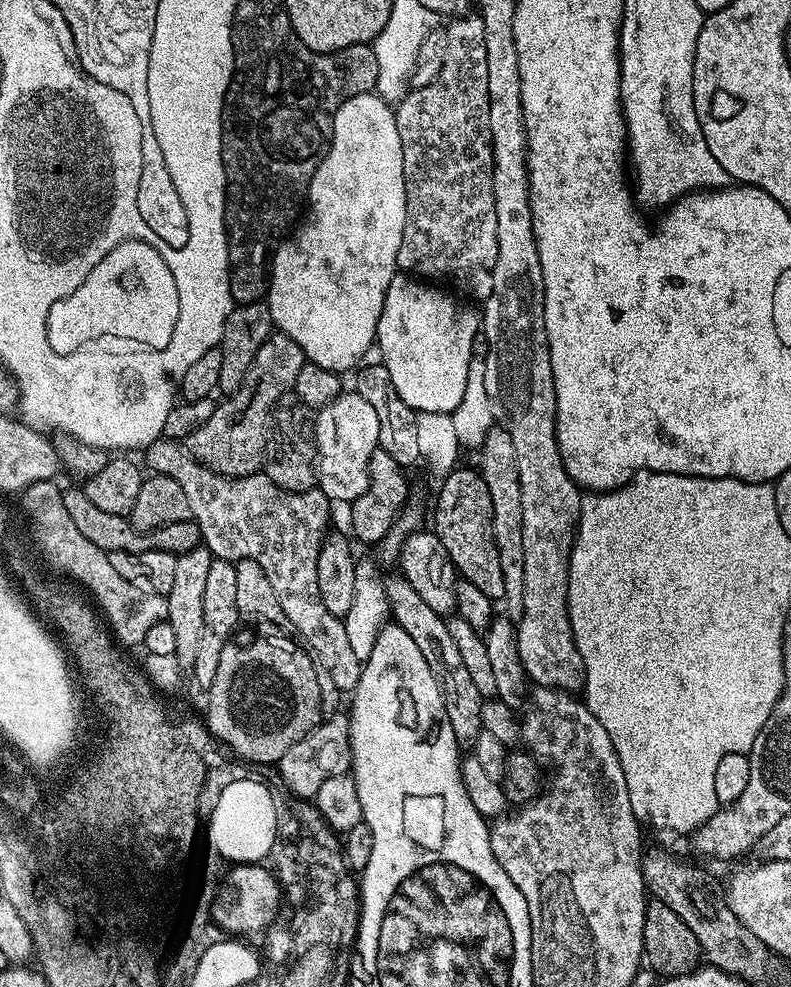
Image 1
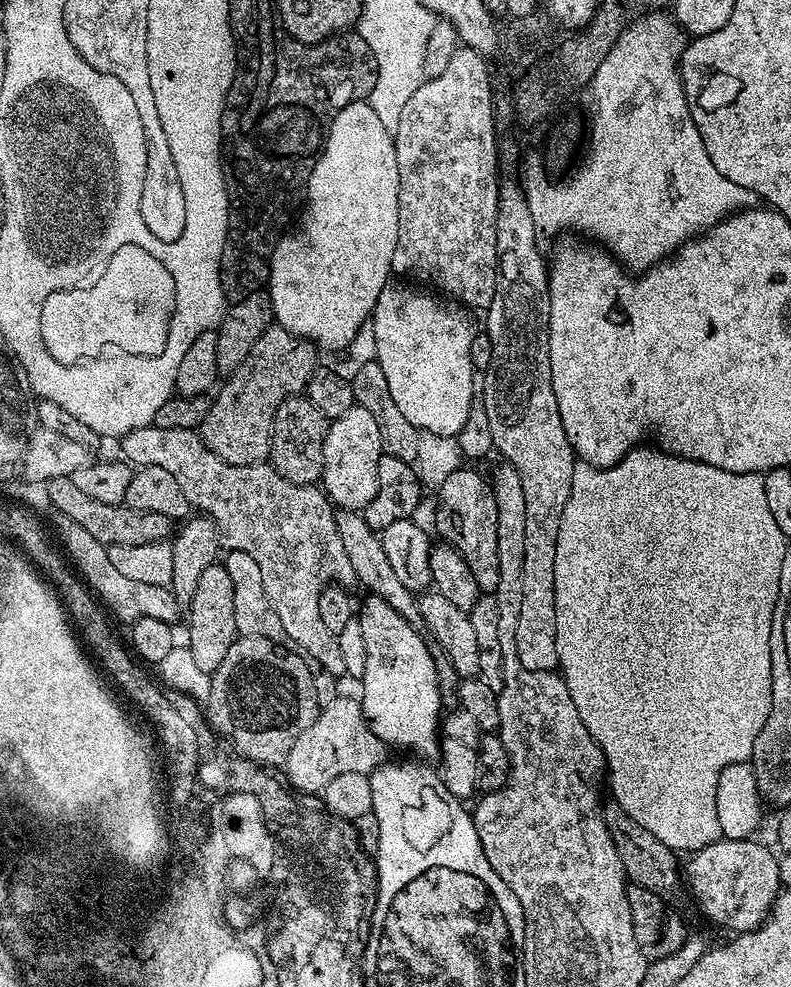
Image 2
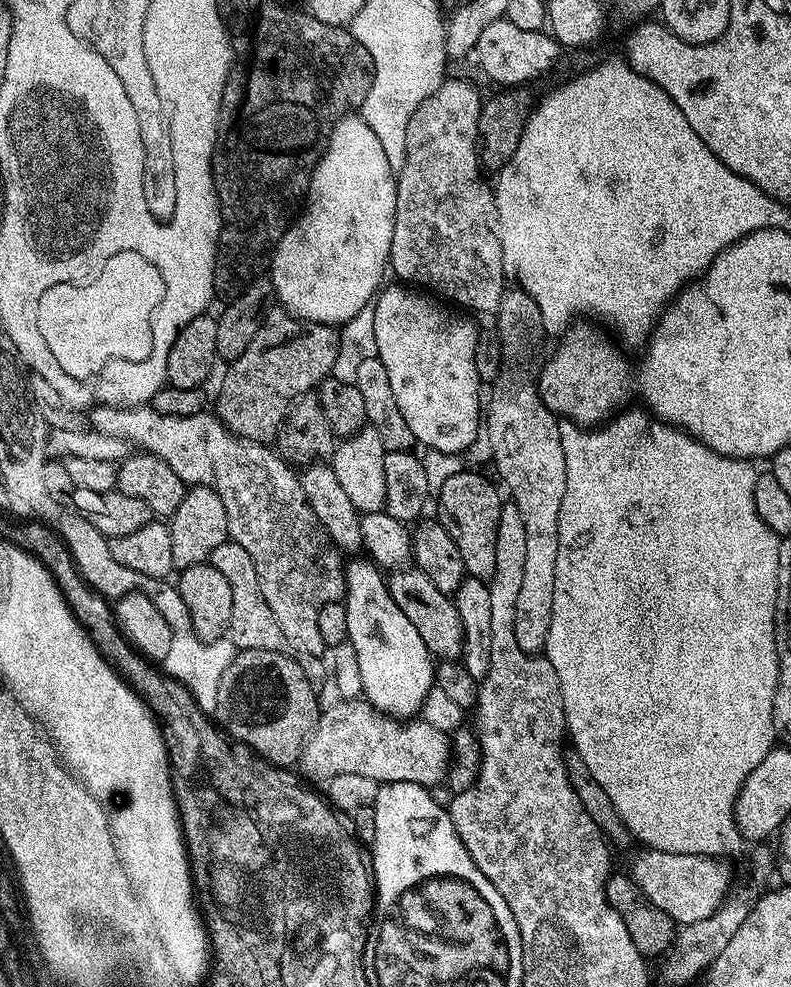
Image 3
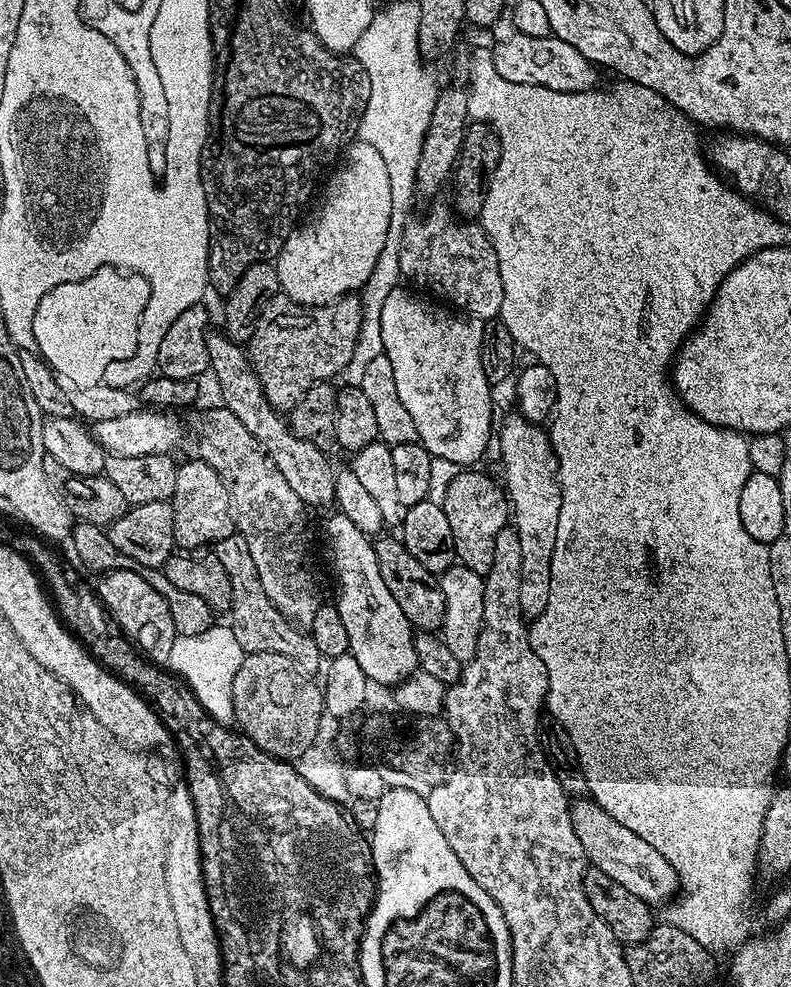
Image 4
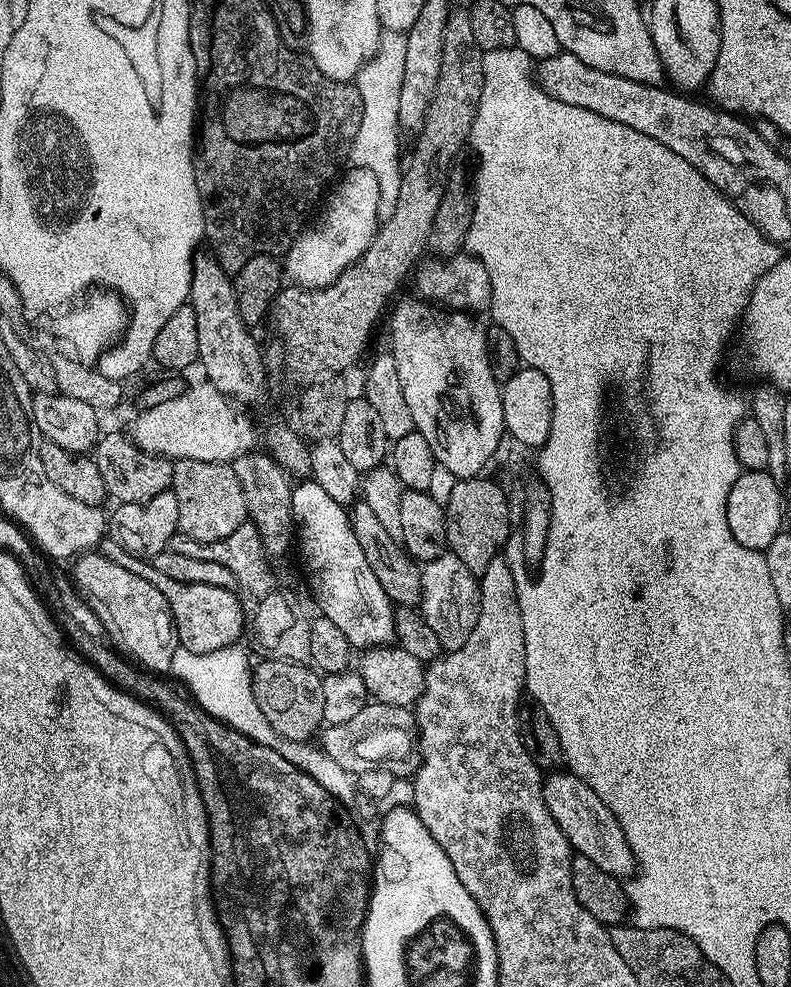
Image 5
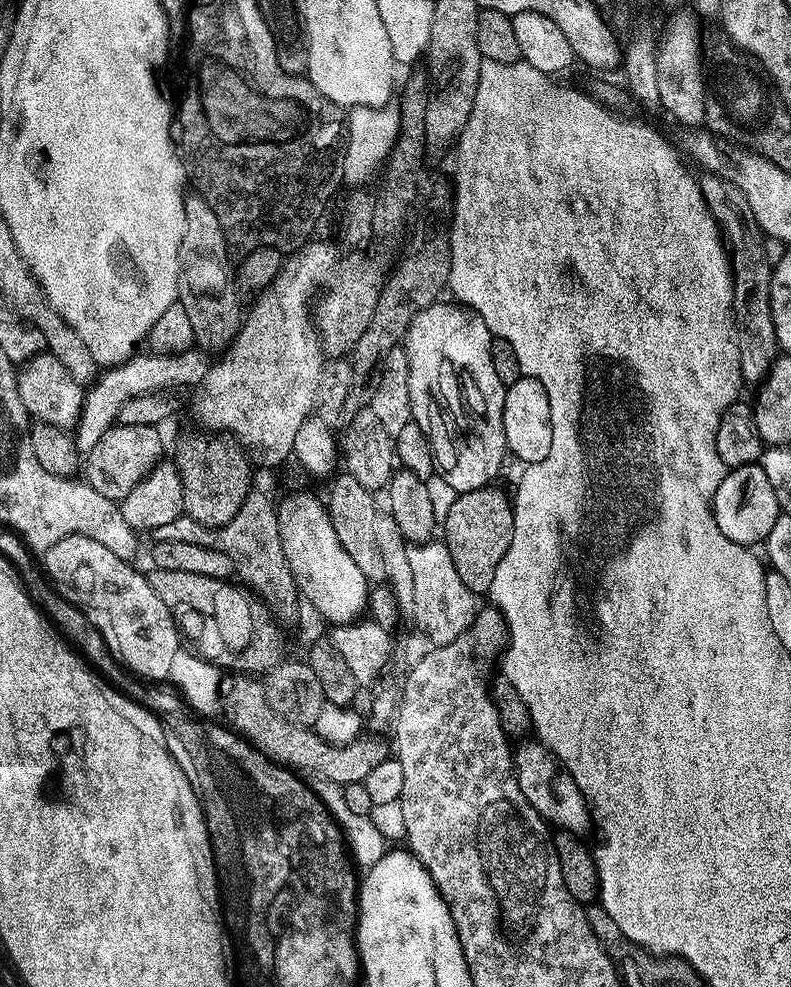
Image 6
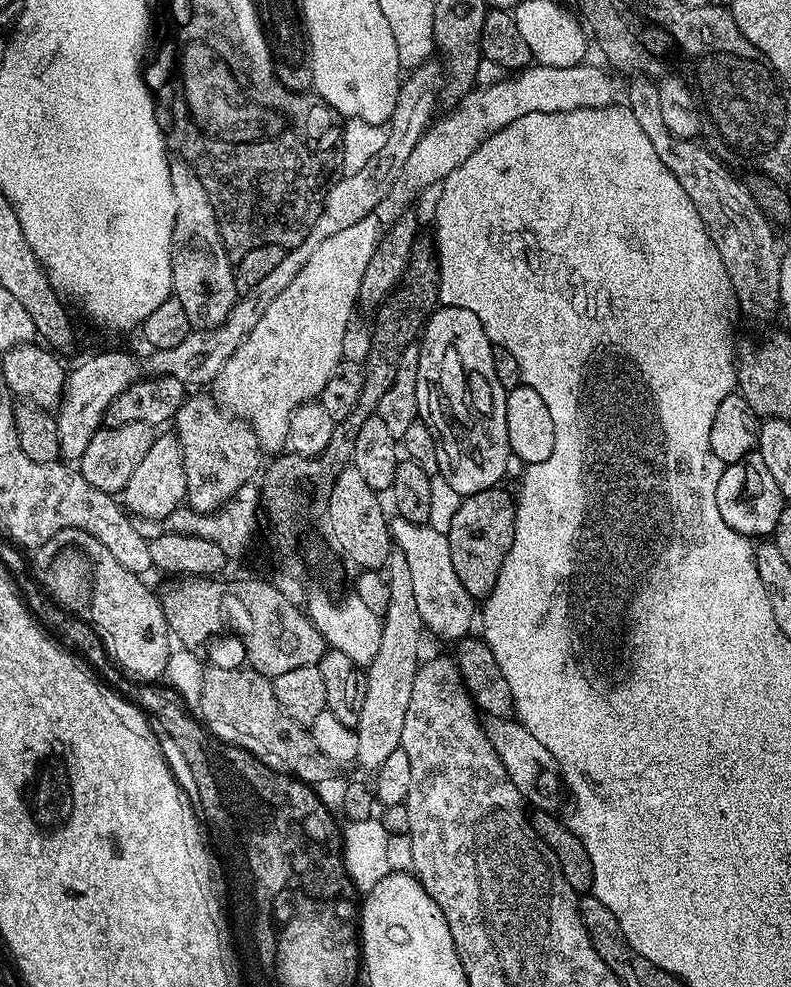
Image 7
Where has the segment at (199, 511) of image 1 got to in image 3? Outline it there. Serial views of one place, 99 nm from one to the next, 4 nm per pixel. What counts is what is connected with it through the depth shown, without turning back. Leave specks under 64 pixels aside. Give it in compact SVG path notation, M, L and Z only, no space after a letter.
M97 403L93 412L87 413L88 423L94 431L100 431L102 434L113 435L114 438L120 438L129 446L135 446L137 449L152 453L153 456L162 458L178 478L182 478L185 486L203 486L212 488L222 498L222 506L226 506L226 518L228 519L228 535L238 546L246 546L246 551L254 558L256 573L262 586L262 598L266 598L266 606L274 610L274 618L278 618L278 626L282 626L282 634L286 634L288 648L301 656L323 657L326 652L326 645L322 642L322 634L318 634L318 610L322 610L324 604L329 603L330 598L340 598L344 595L346 581L344 578L344 569L346 567L345 557L339 548L333 544L326 530L318 522L314 510L310 510L310 502L300 485L300 478L297 469L289 464L279 451L273 450L269 445L259 444L253 440L243 440L241 436L236 436L220 421L220 417L215 414L209 414L207 411L199 412L193 416L160 416L158 410L150 406L141 406L138 408L111 408L108 404Z

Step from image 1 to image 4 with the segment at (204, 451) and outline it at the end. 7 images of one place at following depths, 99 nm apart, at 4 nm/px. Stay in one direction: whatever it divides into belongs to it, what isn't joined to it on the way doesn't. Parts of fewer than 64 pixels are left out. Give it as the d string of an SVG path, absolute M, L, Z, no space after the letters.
M277 294L261 307L256 318L256 329L247 342L246 351L252 369L258 374L264 396L277 412L291 413L292 408L302 402L302 394L306 394L310 386L331 381L331 376L339 377L343 373L346 362L350 362L354 354L354 342L358 342L358 330L362 324L360 299L359 295L349 294L330 304L309 306Z

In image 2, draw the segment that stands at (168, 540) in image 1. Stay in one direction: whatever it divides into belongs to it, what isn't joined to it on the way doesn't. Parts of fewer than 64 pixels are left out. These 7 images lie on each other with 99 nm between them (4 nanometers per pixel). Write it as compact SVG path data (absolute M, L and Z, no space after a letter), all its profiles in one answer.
M62 476L49 480L46 484L48 500L57 508L60 516L70 518L70 522L78 522L82 530L87 530L93 538L104 545L117 544L118 546L142 546L145 542L168 540L174 532L174 521L166 518L166 514L143 512L137 508L129 508L124 504L107 504L97 502L87 494L82 494L78 486L74 486L71 476Z

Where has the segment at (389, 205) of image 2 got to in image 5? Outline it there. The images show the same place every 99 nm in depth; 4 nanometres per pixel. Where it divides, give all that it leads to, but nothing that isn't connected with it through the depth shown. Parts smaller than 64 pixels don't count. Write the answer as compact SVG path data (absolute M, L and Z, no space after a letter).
M364 172L353 173L336 192L324 223L311 235L304 236L296 247L287 250L286 272L292 275L291 283L301 288L324 288L333 284L359 256L364 255L376 236L381 212L382 189L377 179Z

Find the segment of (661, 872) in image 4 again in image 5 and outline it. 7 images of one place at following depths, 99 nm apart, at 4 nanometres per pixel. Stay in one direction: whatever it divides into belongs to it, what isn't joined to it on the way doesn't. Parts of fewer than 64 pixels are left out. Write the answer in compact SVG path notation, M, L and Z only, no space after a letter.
M549 771L543 777L544 801L568 843L579 855L590 858L594 866L602 866L602 870L614 877L627 877L633 871L634 857L626 842L626 834L622 834L622 826L616 821L606 802L602 802L602 798L598 798L598 794L594 794L594 790L590 790L590 786L586 786L586 782L582 782L582 778L578 778L573 772L556 771Z

